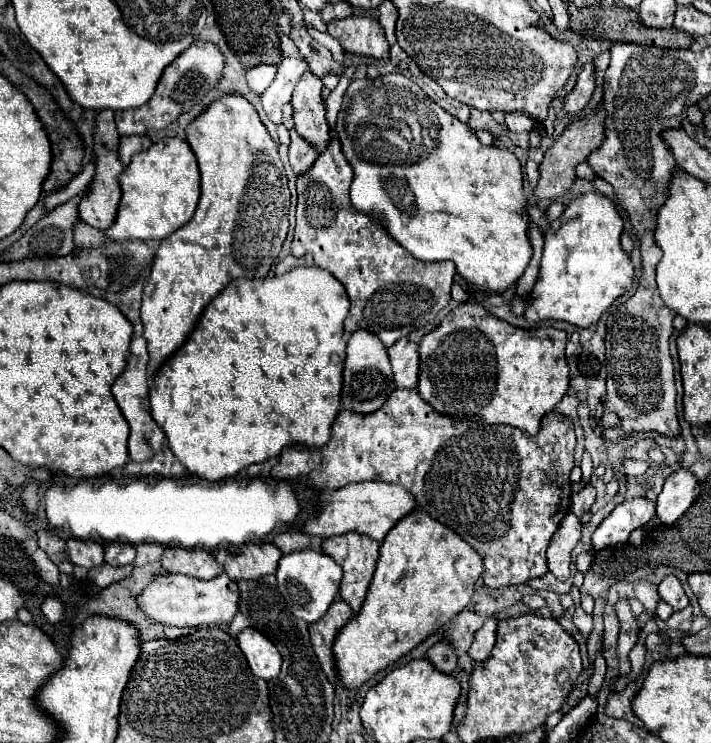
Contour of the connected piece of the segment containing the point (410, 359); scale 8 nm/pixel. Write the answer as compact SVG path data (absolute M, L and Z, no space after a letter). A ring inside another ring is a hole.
M407 337L389 347L389 359L397 387L417 387L419 381L419 343Z

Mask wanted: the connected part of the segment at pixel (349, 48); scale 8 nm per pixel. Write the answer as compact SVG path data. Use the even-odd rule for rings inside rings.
M353 15L337 19L327 25L327 33L341 41L347 53L387 59L389 43L383 35L381 23L371 15Z

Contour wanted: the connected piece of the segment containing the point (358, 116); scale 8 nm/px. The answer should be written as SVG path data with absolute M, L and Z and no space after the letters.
M387 73L383 77L377 79L355 79L351 81L349 89L345 91L343 97L343 107L339 111L339 119L337 125L333 129L339 135L339 141L343 145L343 153L349 159L353 171L355 171L355 179L351 185L351 201L353 207L373 219L381 217L383 227L389 231L389 235L403 245L413 257L421 259L421 261L453 261L457 267L457 273L467 279L471 285L477 285L481 289L493 291L493 293L503 293L505 289L513 287L519 277L523 275L525 267L529 265L529 259L533 255L533 247L529 243L529 213L527 213L527 197L523 193L523 175L521 175L521 163L517 159L515 153L511 153L505 147L487 147L483 143L479 143L475 131L461 123L457 117L449 115L447 111L443 111L435 101L427 99L427 95L423 93L423 89L413 83L411 79L407 79L401 73Z

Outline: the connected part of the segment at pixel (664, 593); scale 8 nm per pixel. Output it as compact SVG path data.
M667 575L661 583L659 583L659 595L665 603L669 603L675 611L681 611L689 605L689 599L679 583L679 579L675 575Z

